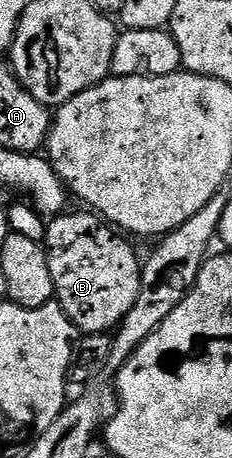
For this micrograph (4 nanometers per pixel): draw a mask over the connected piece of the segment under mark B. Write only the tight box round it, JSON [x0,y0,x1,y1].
[45,209,142,335]

